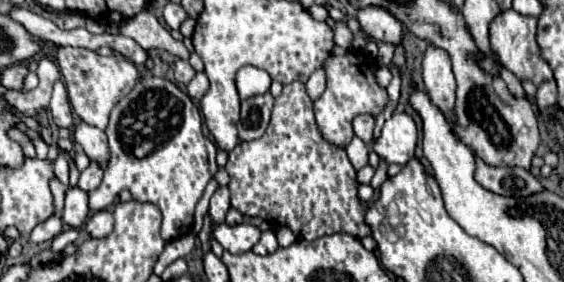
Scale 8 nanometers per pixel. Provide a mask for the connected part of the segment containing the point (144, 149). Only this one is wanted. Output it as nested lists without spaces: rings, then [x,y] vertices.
[[[140,78],[138,84],[122,102],[118,102],[110,114],[110,122],[106,126],[108,136],[108,148],[110,148],[110,162],[104,170],[102,184],[90,192],[90,210],[106,210],[112,206],[122,190],[130,190],[136,202],[150,202],[158,204],[162,210],[164,222],[162,222],[162,238],[174,240],[190,232],[194,208],[198,200],[202,198],[202,192],[210,178],[214,178],[218,166],[216,166],[216,146],[204,138],[202,134],[202,116],[194,102],[184,94],[176,84],[172,84],[166,78]]]

